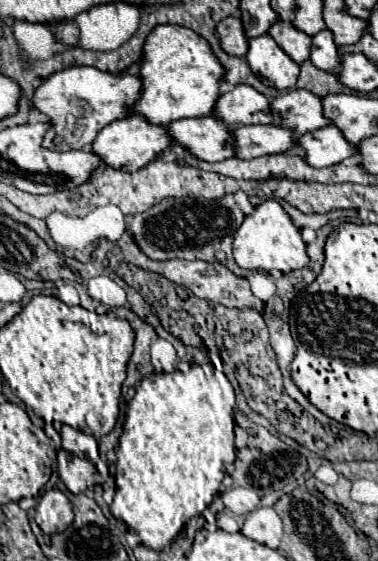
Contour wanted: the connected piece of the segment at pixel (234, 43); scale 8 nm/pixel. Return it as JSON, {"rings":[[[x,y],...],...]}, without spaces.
{"rings":[[[228,16],[218,24],[218,36],[222,48],[232,56],[244,56],[248,50],[248,38],[242,30],[242,20],[238,16]]]}

